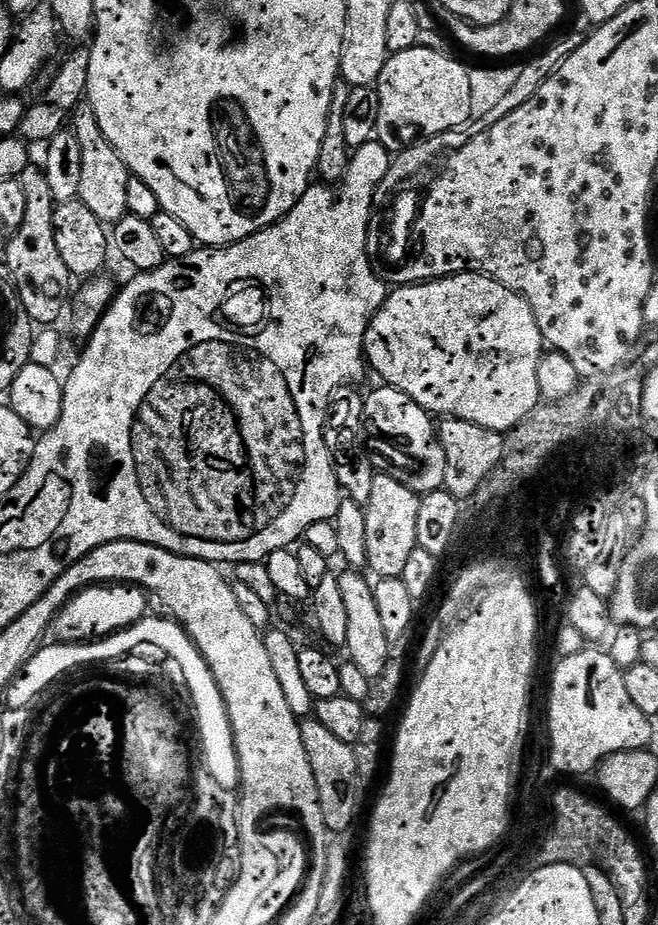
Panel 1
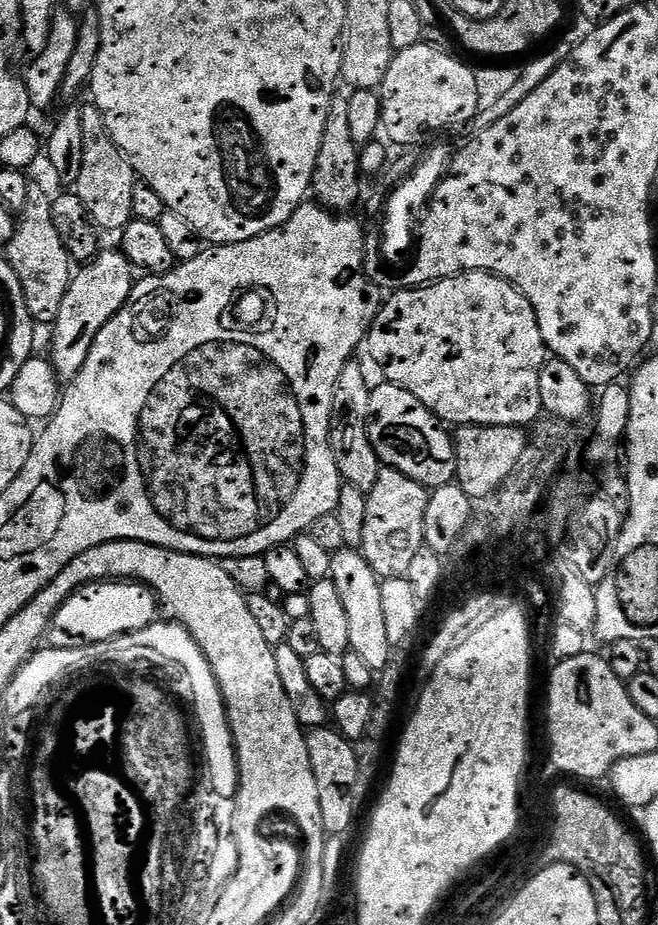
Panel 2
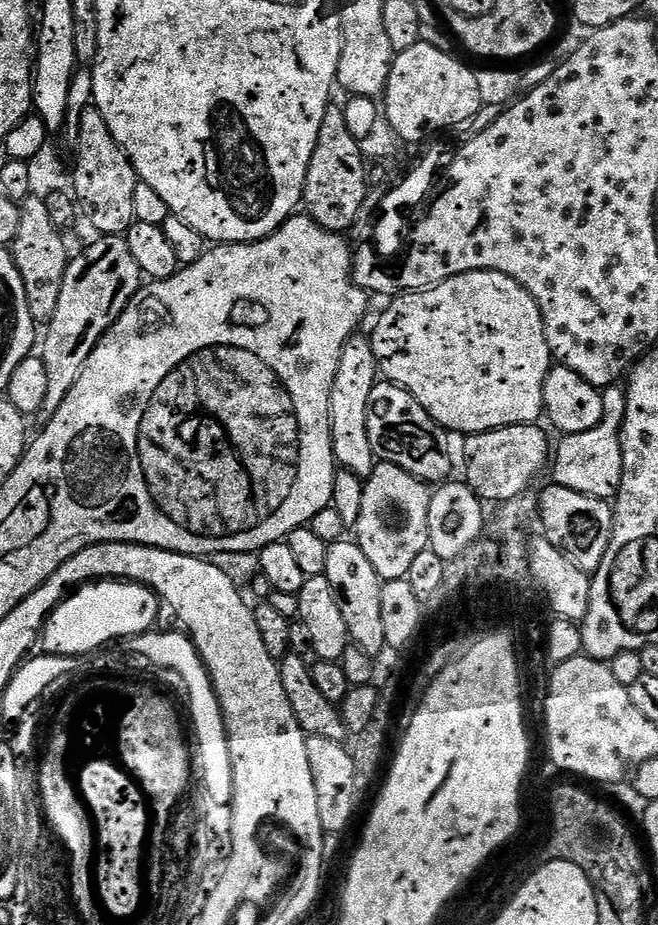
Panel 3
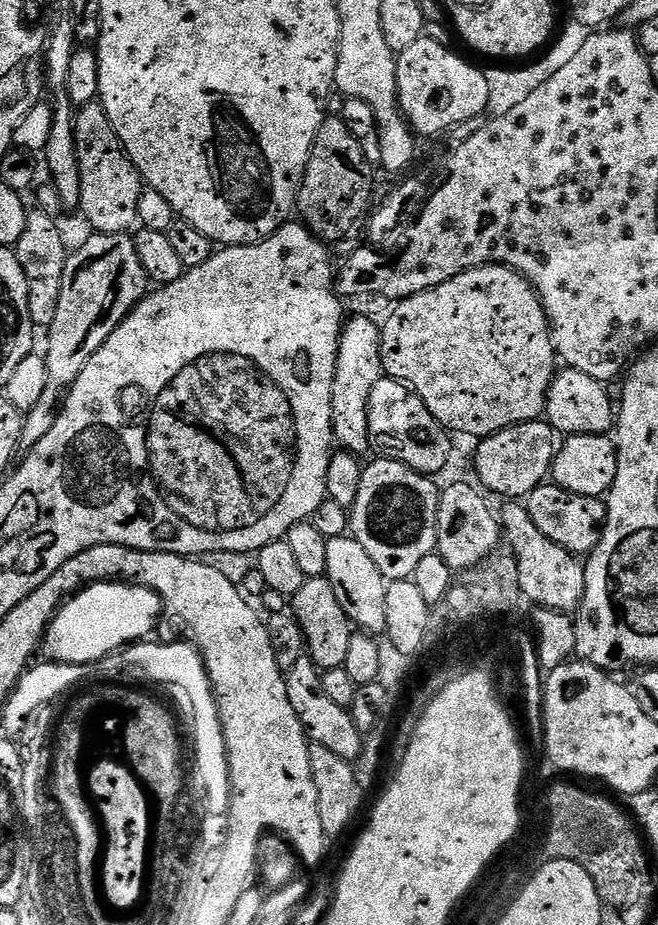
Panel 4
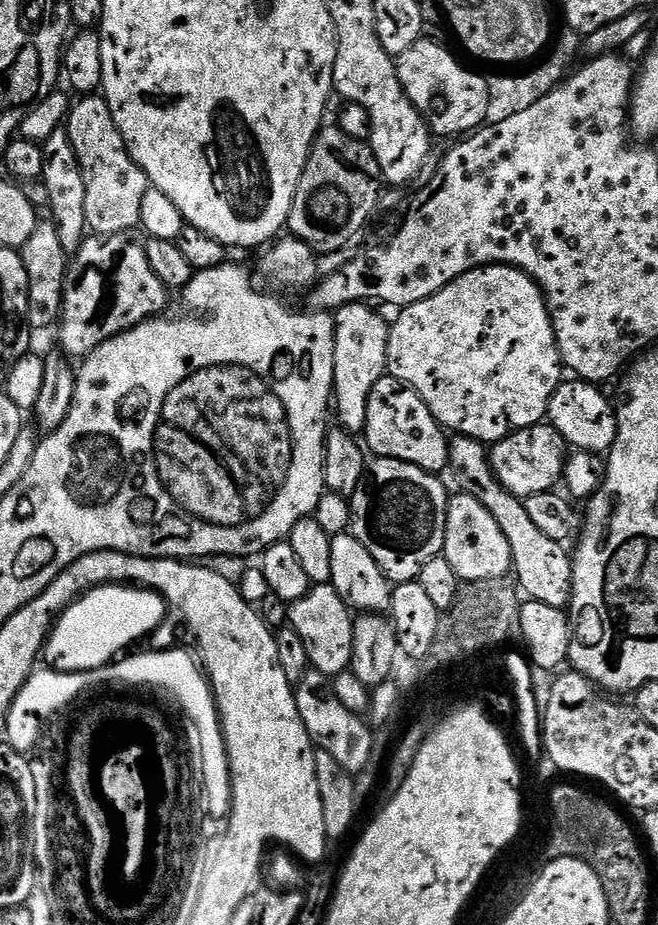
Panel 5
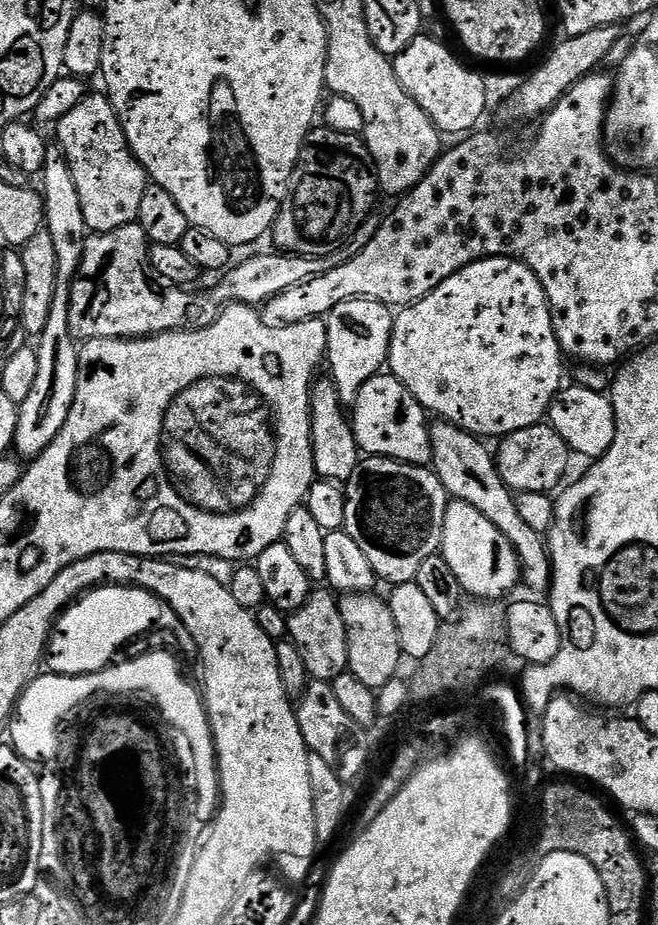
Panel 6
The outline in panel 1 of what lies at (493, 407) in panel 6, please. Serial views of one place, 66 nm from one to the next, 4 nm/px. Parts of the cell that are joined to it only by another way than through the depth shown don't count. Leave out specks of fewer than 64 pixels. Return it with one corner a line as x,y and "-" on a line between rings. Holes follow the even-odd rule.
460,272
456,276
447,276
441,280
428,280
424,284
406,284
389,291
387,302
378,310
378,314
370,322
364,339
364,355
367,363
381,376
383,383
389,388
402,390
418,406
422,406
433,417
451,418
474,422
486,430
507,433
521,424
528,417
530,410
541,403
542,397
538,390
538,362
546,351
542,334
538,330
538,322
534,322
534,314
530,306
517,292
511,292
491,276
482,276
478,272

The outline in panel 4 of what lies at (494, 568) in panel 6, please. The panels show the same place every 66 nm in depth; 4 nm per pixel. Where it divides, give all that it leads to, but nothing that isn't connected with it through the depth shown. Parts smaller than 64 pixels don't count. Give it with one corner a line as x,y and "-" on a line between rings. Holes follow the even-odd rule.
452,484
440,493
436,552
453,570
473,568
497,551
502,544
502,529
497,517
479,496
481,493
473,488
468,484

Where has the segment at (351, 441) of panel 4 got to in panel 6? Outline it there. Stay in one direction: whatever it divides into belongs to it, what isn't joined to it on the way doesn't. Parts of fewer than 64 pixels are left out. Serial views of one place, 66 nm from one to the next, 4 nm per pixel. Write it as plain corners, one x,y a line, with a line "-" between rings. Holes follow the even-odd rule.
354,298
334,306
326,318
328,325
327,367
332,367
330,379
336,385
341,402
345,406
355,405
362,386
370,378
381,375
388,363
388,351
392,341
394,312
389,305
377,300

